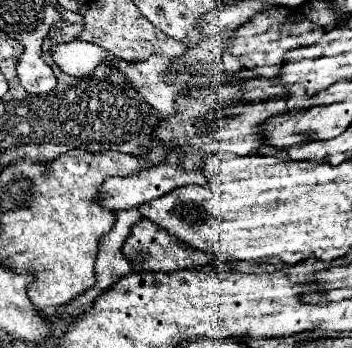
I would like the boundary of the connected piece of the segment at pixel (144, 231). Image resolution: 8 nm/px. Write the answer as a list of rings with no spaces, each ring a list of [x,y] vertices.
[[[141,219],[133,229],[129,239],[123,245],[123,253],[129,259],[129,263],[143,267],[145,271],[181,271],[181,269],[197,269],[197,267],[205,267],[207,263],[213,263],[215,257],[211,257],[209,253],[191,249],[189,245],[183,245],[183,241],[179,241],[177,237],[171,237],[165,229],[159,229],[159,225]]]

